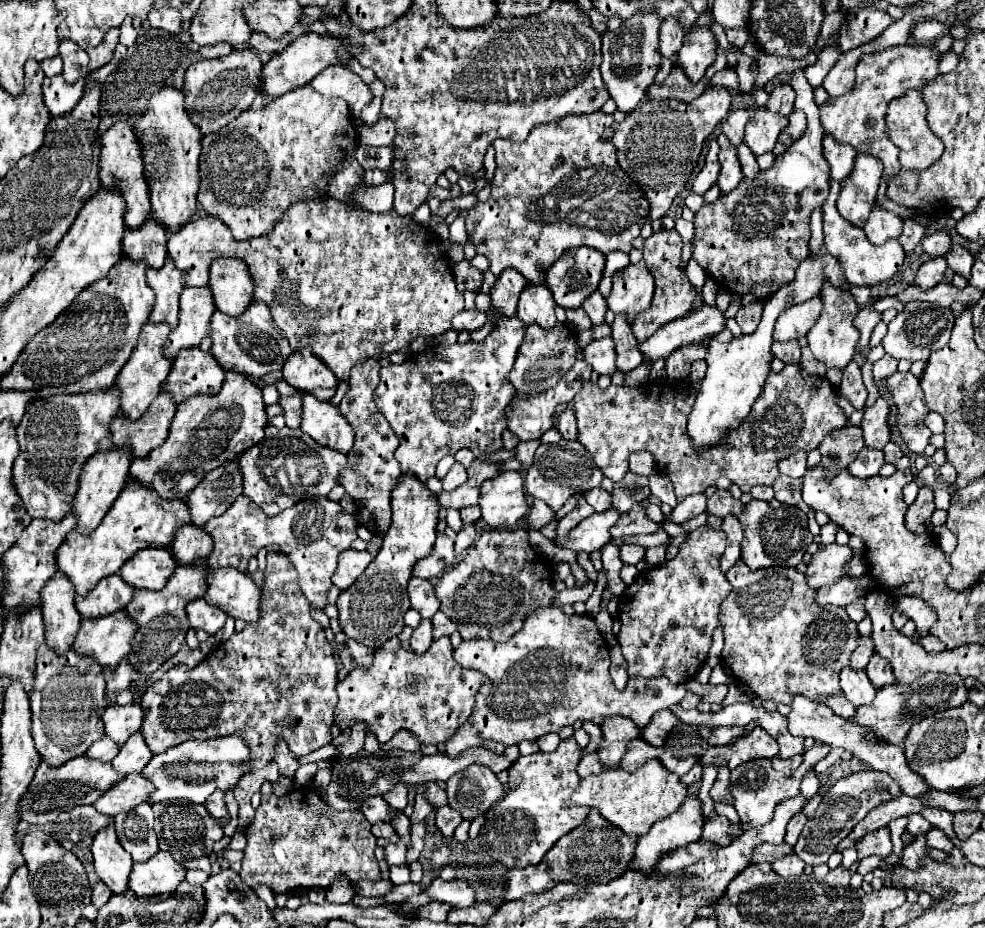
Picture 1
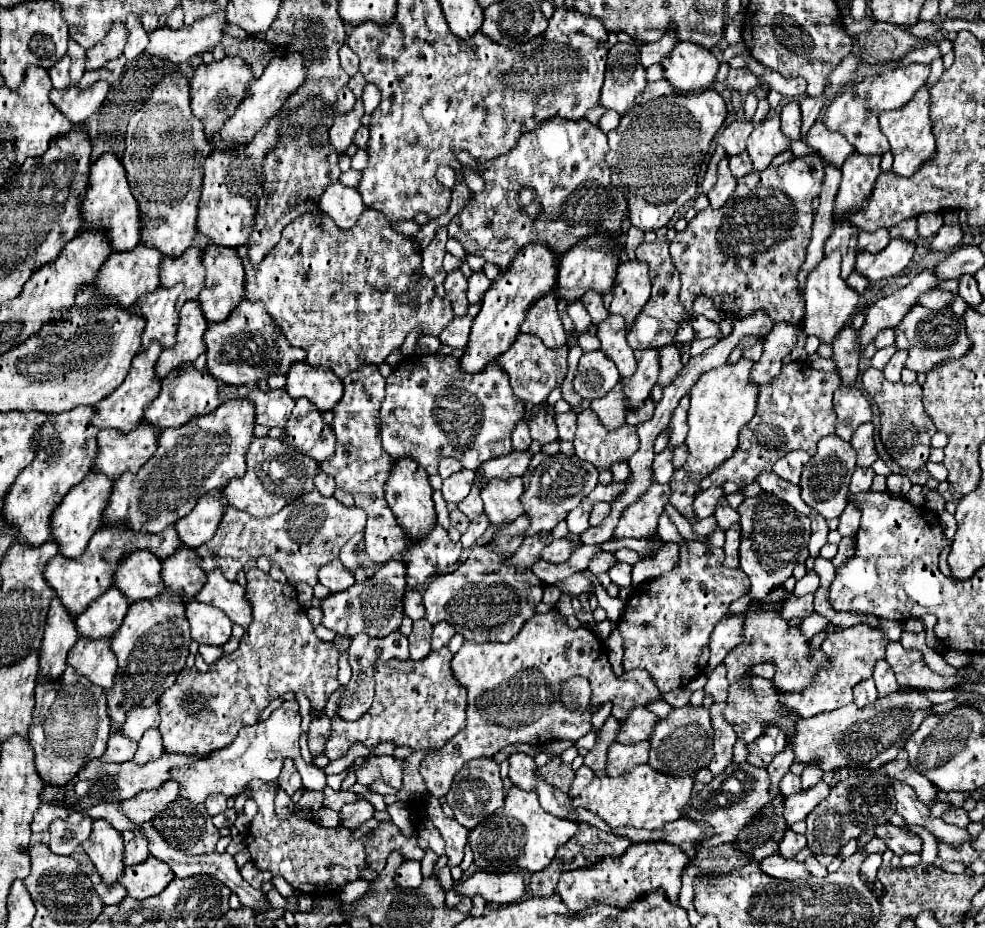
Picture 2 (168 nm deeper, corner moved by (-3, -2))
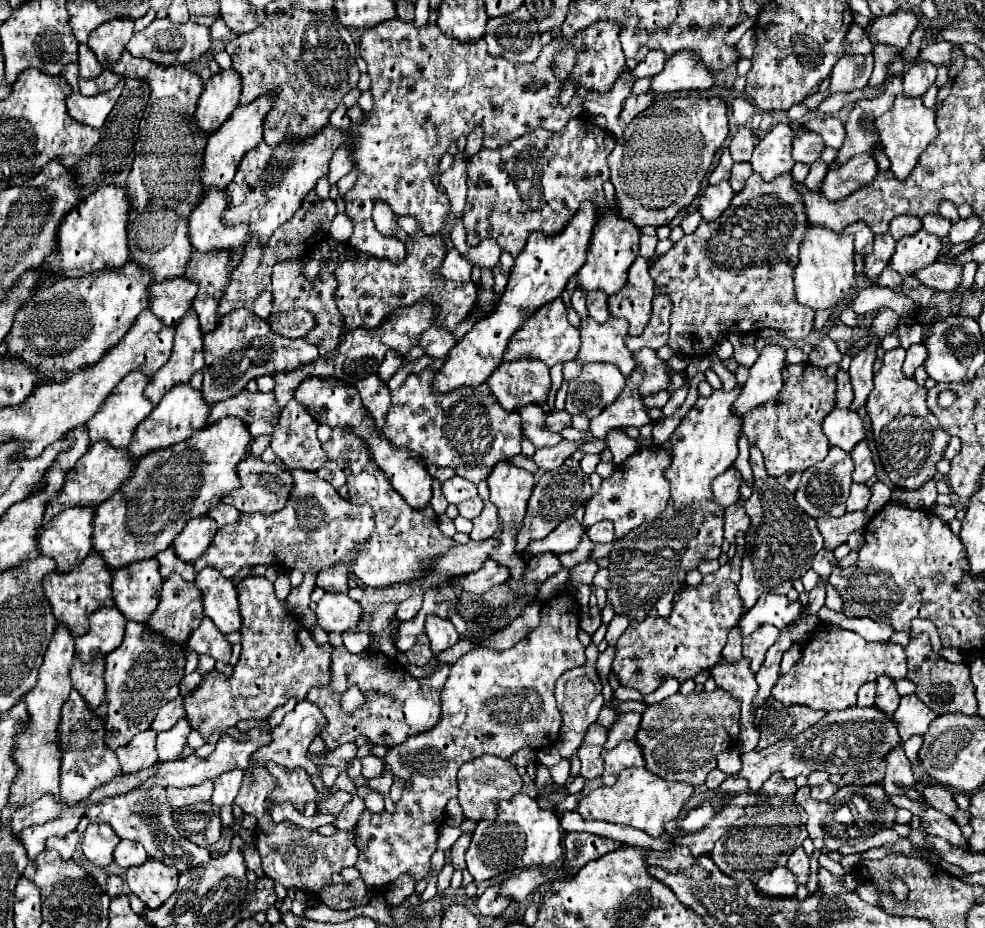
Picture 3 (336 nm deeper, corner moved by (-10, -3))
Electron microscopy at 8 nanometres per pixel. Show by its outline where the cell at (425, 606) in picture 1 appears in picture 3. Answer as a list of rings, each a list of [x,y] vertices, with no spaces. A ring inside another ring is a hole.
[[[414,594],[414,596],[406,598],[404,602],[398,604],[398,612],[396,612],[398,620],[412,620],[412,618],[416,618],[420,606],[422,606],[422,596]]]

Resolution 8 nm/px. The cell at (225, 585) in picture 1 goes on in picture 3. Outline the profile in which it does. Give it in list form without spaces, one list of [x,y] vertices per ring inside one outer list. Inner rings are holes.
[[[204,568],[194,580],[202,594],[204,614],[224,632],[240,630],[240,608],[236,602],[236,588],[232,580],[224,578],[218,570]]]

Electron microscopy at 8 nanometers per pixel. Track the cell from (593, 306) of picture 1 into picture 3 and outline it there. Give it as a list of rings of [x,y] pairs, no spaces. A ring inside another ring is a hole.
[[[588,292],[588,314],[590,318],[594,318],[596,322],[608,322],[610,314],[608,314],[608,306],[606,306],[608,296],[604,292]]]

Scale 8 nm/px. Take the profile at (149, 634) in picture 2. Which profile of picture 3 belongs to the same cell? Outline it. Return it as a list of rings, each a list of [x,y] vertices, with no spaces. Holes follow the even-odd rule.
[[[128,622],[122,646],[106,658],[104,680],[108,714],[104,722],[104,740],[112,752],[120,746],[128,746],[136,734],[148,730],[156,712],[180,694],[178,684],[184,676],[186,660],[180,658],[176,650],[160,646],[160,642],[140,642],[140,630],[144,630],[144,624]]]

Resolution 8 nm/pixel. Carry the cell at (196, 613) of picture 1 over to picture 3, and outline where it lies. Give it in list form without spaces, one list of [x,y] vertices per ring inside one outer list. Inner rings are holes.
[[[204,618],[200,626],[192,632],[188,646],[192,646],[192,650],[198,654],[208,654],[214,660],[222,662],[228,662],[232,654],[232,646],[224,640],[224,634],[216,628],[216,624],[210,618]]]

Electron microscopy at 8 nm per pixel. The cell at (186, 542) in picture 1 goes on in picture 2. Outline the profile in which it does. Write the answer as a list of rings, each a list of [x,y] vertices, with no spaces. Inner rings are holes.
[[[181,545],[173,555],[161,561],[161,577],[165,587],[179,593],[185,601],[191,601],[205,585],[205,571],[201,569],[201,557],[197,549]]]

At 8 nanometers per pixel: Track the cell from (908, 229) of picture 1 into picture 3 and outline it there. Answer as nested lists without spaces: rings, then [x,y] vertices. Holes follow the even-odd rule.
[[[896,216],[892,222],[890,222],[890,234],[894,240],[900,240],[902,236],[908,236],[908,234],[914,234],[916,230],[922,228],[922,222],[920,218],[916,216]]]

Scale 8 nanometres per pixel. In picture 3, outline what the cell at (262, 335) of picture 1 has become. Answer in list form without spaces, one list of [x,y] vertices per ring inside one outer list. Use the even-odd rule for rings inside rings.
[[[240,308],[236,312],[222,316],[218,326],[212,332],[204,334],[204,358],[206,358],[206,366],[202,368],[204,372],[202,398],[210,406],[214,406],[216,402],[240,394],[250,380],[256,380],[272,372],[288,372],[300,364],[314,362],[318,358],[318,350],[308,340],[300,340],[300,338],[290,340],[272,334],[266,320],[260,320],[250,310]]]

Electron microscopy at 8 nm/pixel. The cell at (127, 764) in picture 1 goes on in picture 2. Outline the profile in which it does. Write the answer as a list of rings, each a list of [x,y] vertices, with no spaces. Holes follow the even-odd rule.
[[[149,729],[145,731],[145,735],[139,741],[139,749],[133,755],[133,761],[137,765],[145,765],[147,761],[153,761],[157,757],[161,757],[161,735],[157,733],[157,729]]]

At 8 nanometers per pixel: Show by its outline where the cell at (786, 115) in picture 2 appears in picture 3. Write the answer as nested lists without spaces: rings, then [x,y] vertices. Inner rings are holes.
[[[806,130],[796,132],[796,140],[792,146],[792,156],[796,162],[812,166],[820,158],[822,150],[824,150],[824,140],[818,134],[812,134]]]

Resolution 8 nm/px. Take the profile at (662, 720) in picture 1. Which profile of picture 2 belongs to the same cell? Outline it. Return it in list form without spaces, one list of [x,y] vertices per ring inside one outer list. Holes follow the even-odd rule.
[[[633,709],[633,717],[621,723],[621,733],[617,735],[617,741],[623,745],[635,745],[641,741],[649,741],[657,721],[659,717],[651,713],[649,709]]]

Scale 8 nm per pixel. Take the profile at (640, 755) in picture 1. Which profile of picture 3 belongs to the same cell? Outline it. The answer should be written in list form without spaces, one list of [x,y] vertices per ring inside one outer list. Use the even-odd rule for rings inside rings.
[[[634,740],[620,742],[616,748],[604,750],[602,758],[604,758],[604,772],[602,772],[604,786],[612,786],[624,768],[644,766],[644,758],[640,756],[640,746],[636,746]]]

